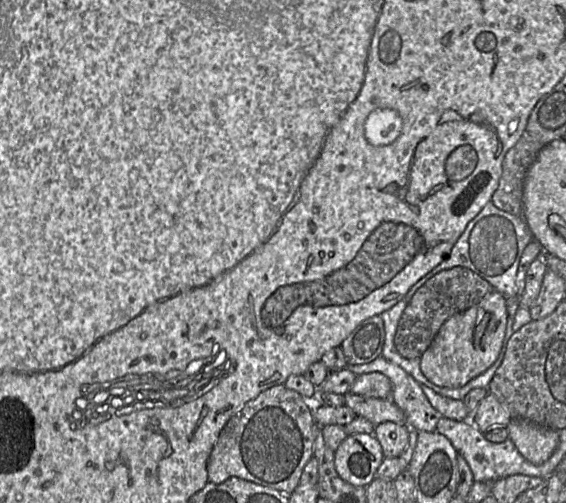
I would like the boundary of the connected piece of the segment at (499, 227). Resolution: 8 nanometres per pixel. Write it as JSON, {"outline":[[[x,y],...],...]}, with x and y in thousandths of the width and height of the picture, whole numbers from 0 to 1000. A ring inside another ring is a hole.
{"outline":[[[862,402],[827,443],[800,489],[793,509],[760,539],[754,557],[777,539],[806,529],[830,535],[894,590],[915,590],[912,547],[928,491],[942,477],[940,463],[922,431],[880,416]]]}

